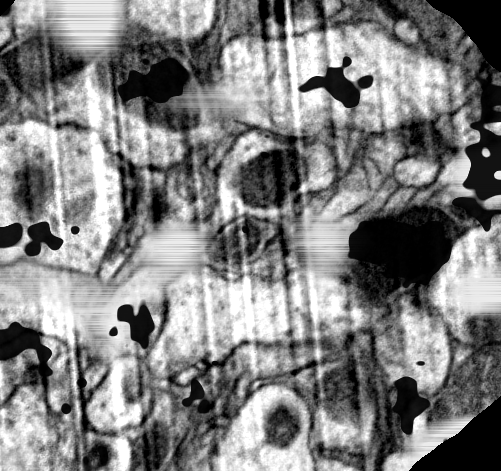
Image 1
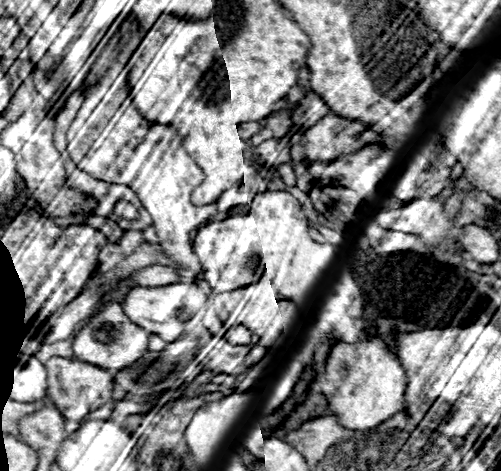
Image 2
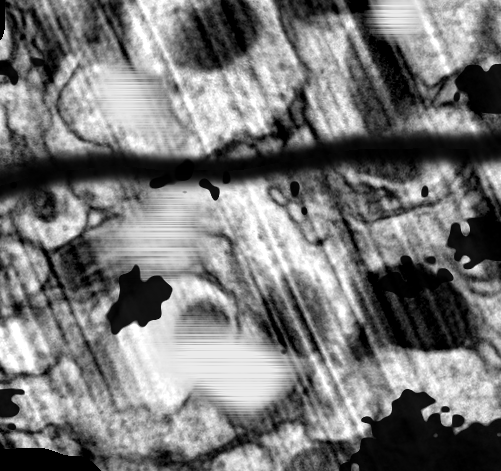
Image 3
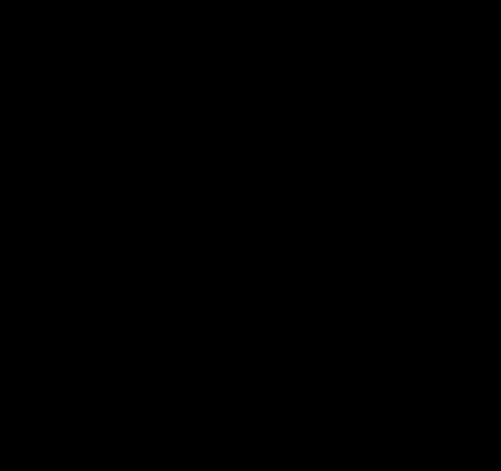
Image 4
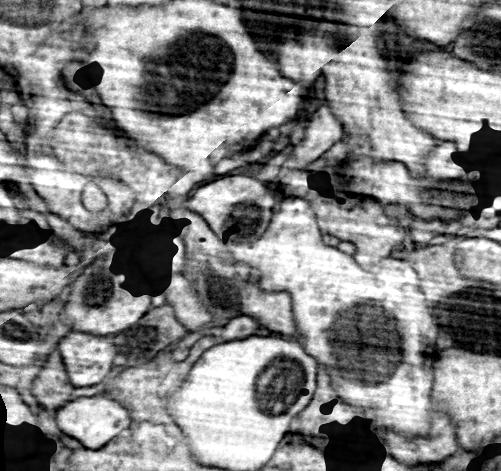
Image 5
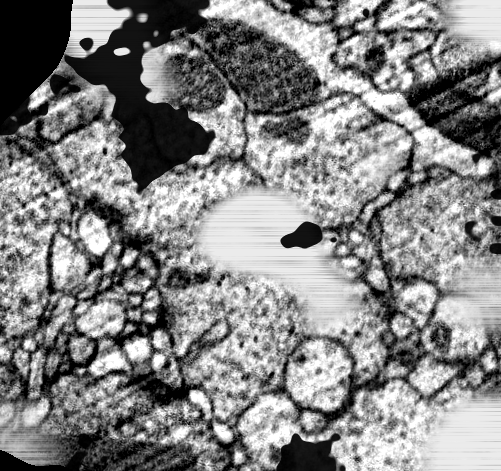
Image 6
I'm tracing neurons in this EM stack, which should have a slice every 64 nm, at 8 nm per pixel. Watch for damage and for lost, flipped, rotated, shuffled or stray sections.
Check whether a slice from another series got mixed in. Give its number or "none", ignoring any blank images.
6

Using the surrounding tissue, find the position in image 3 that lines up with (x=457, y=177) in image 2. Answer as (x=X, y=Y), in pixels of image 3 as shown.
(x=463, y=184)

